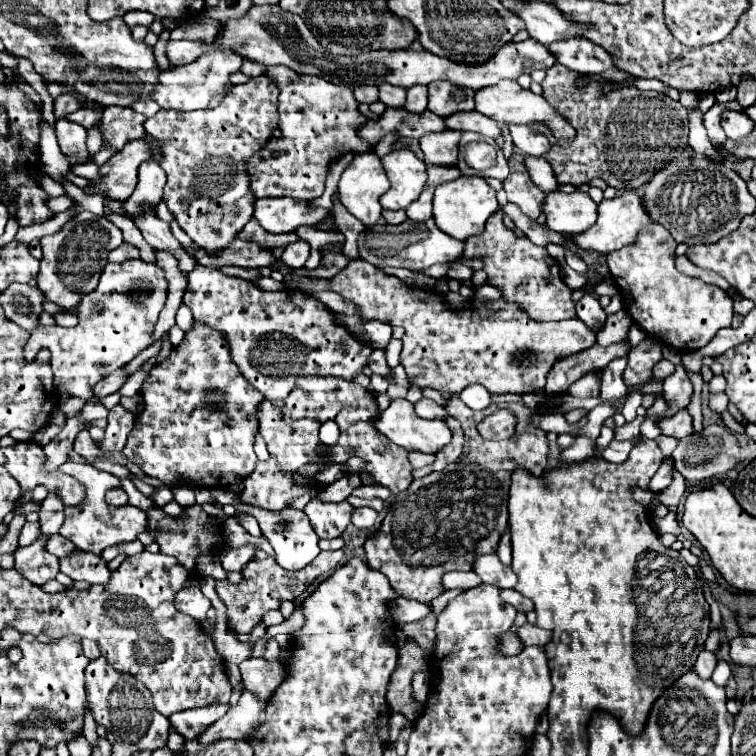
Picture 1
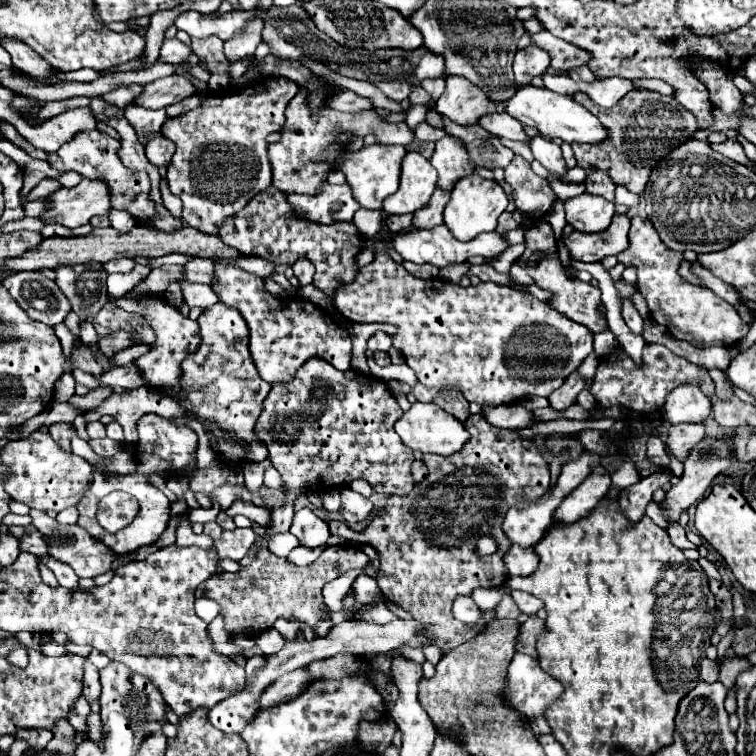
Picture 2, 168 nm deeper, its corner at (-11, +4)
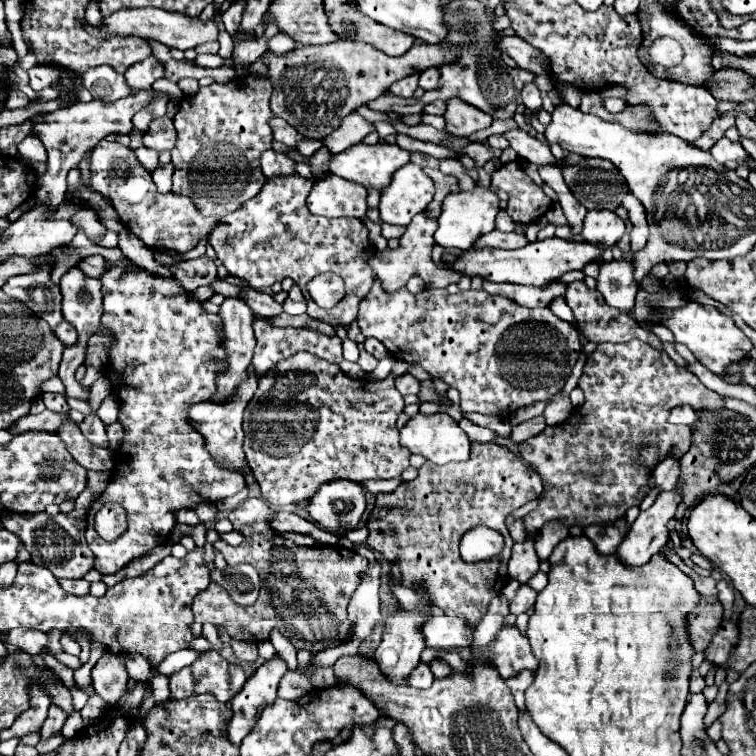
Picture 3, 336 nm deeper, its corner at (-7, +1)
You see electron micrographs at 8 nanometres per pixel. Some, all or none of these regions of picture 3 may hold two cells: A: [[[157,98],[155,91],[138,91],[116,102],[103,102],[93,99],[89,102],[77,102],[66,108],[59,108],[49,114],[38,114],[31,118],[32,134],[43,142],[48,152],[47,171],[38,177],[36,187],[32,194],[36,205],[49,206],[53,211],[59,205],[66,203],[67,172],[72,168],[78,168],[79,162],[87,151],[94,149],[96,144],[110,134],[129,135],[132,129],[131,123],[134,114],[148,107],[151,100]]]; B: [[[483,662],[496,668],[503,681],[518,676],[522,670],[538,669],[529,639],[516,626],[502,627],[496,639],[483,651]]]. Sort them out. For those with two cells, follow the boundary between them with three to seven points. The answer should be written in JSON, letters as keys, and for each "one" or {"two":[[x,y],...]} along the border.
{"A":"one","B":"one"}

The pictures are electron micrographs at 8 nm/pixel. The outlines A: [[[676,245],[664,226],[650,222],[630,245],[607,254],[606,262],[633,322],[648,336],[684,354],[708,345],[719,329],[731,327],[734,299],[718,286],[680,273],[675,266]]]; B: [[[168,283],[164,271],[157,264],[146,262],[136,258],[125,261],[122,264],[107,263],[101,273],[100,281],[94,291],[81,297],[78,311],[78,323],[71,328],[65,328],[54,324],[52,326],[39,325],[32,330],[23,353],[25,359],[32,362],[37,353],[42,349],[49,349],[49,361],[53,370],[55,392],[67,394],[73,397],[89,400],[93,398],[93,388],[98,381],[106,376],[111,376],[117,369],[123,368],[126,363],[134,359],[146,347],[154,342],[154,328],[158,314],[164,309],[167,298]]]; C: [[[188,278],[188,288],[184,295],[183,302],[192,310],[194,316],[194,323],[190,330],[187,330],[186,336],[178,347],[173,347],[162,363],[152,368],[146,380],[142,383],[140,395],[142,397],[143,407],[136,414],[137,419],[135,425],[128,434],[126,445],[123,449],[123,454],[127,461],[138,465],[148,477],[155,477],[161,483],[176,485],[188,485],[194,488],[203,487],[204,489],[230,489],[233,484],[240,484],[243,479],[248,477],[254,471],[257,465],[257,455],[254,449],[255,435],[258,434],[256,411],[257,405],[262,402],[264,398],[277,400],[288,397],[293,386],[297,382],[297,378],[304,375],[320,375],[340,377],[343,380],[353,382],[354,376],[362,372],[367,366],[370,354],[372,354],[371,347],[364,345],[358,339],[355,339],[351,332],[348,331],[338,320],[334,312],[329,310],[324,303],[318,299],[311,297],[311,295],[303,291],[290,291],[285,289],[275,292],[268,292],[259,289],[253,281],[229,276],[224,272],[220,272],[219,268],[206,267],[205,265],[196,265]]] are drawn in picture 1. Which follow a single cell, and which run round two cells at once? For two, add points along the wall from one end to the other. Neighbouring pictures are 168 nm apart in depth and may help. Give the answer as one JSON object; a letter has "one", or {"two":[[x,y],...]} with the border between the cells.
{"A":"one","B":"one","C":{"two":[[195,320],[217,328],[223,334],[229,355],[237,369],[264,397]]}}

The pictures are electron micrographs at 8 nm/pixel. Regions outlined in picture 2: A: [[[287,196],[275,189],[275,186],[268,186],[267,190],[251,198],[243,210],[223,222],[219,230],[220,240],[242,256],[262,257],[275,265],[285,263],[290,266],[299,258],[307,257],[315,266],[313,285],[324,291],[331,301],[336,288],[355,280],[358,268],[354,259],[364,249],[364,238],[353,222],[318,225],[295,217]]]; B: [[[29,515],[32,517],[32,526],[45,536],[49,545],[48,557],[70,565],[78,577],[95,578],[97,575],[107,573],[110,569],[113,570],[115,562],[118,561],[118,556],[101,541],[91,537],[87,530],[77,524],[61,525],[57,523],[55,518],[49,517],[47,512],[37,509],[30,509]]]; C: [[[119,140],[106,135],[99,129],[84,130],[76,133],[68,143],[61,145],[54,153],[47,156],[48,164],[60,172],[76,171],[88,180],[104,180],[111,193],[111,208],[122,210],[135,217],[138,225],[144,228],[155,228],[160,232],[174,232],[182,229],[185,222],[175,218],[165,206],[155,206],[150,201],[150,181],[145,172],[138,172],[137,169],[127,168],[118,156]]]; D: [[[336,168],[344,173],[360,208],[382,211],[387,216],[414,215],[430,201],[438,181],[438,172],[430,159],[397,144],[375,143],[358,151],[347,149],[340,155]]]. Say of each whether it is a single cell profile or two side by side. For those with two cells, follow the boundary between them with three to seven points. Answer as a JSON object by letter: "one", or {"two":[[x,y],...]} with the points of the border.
{"A":"one","B":"one","C":"one","D":{"two":[[409,151],[401,159],[398,188],[382,202],[382,210]]}}

